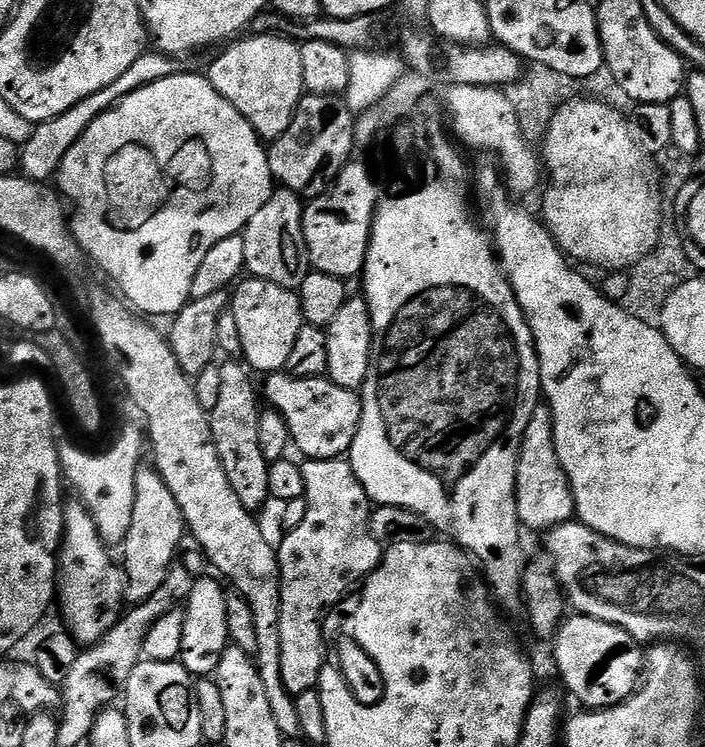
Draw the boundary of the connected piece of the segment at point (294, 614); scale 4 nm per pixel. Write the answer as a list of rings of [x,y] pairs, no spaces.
[[[305,459],[304,494],[308,501],[306,518],[298,522],[296,528],[287,533],[281,544],[278,544],[276,560],[280,564],[280,645],[282,646],[282,686],[292,697],[303,692],[313,691],[319,682],[319,672],[326,667],[324,660],[324,615],[344,595],[348,588],[355,589],[361,582],[367,580],[380,564],[385,549],[380,541],[370,534],[368,517],[370,501],[364,493],[362,482],[354,474],[351,463],[347,459],[310,460]]]

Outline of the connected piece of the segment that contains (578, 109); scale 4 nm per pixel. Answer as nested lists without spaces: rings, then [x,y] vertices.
[[[600,98],[582,99],[563,101],[553,111],[543,133],[542,160],[548,163],[548,189],[544,192],[542,220],[561,252],[573,261],[589,264],[596,270],[628,270],[656,249],[662,223],[660,200],[644,165],[646,153],[630,138],[625,113],[615,112]]]

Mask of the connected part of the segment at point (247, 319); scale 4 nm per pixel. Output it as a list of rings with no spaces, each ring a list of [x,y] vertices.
[[[244,278],[231,293],[230,309],[238,322],[242,356],[247,367],[256,374],[285,371],[290,353],[294,351],[294,342],[298,339],[298,330],[302,330],[306,323],[300,309],[299,295],[293,289],[283,288],[274,282]]]

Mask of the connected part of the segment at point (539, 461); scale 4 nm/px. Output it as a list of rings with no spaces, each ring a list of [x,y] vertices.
[[[538,406],[530,418],[520,443],[520,460],[516,463],[516,505],[520,523],[525,529],[555,530],[573,519],[576,503],[572,500],[572,487],[560,465],[552,429],[552,413]]]

